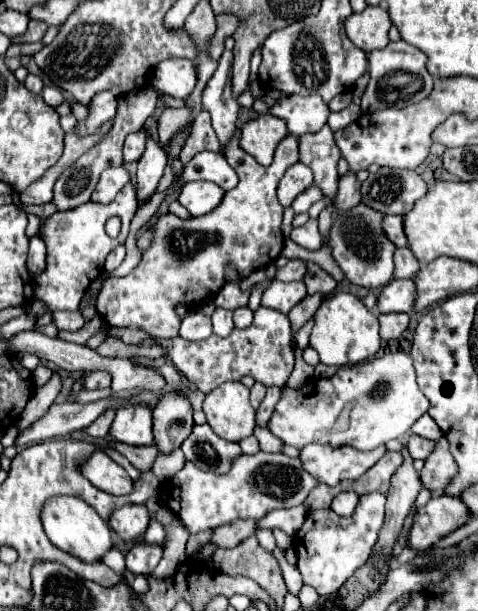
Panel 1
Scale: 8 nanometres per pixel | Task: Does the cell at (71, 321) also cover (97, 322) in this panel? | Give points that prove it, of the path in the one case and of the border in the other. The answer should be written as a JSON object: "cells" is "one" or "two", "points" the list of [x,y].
{"cells":"two","points":[[59,330],[76,332],[77,330],[83,328],[85,322]]}

